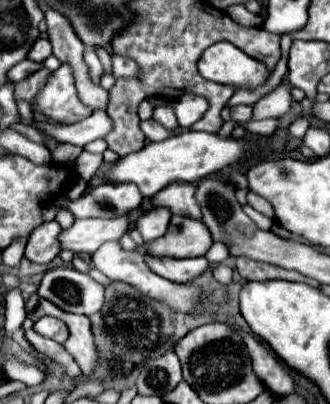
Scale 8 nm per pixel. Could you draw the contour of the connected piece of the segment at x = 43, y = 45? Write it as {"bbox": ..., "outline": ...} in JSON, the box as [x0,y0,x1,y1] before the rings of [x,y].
{"bbox":[28,37,52,63],"outline":[[[40,37],[40,39],[34,43],[34,47],[30,49],[30,53],[28,53],[28,59],[42,63],[42,61],[44,61],[46,57],[50,57],[50,55],[52,55],[52,45],[50,45],[50,41]]]}

